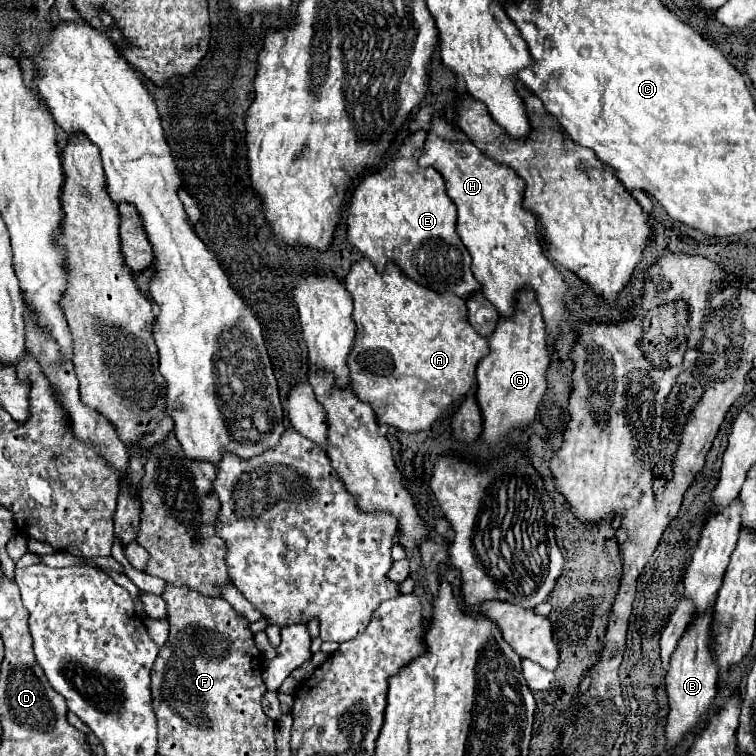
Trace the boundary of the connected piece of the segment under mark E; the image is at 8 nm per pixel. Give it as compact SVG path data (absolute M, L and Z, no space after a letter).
M425 131L411 133L379 171L365 175L355 185L351 203L347 205L347 213L349 213L347 215L347 239L363 255L367 255L379 271L385 269L387 261L393 261L419 285L425 285L439 293L451 291L457 297L467 299L469 295L479 291L479 283L473 279L473 273L471 273L471 255L461 243L459 235L455 233L457 209L455 209L455 203L445 193L443 177L439 175L437 169L431 169L431 167L419 169L417 165L417 157L421 155L425 137L427 137Z

